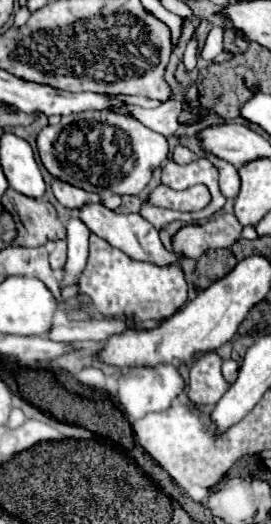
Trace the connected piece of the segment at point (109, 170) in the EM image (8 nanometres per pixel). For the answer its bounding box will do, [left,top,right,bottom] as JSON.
[37,112,169,196]

